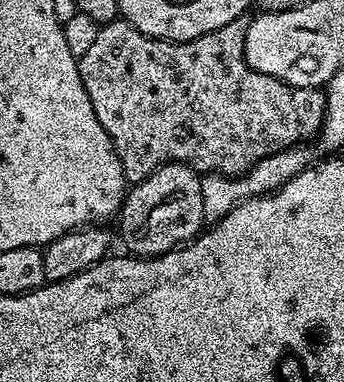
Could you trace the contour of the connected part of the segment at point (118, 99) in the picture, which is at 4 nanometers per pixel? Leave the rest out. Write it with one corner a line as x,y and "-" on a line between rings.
241,17
188,42
150,38
122,20
100,25
97,40
85,56
77,59
81,84
89,92
89,104
93,104
97,120
101,120
101,128
109,132
128,183
145,180
157,167
170,162
180,162
200,176
223,174
233,178
265,156
310,143
318,135
325,120
326,93
313,86
290,86
249,68
245,60
247,23
248,19

